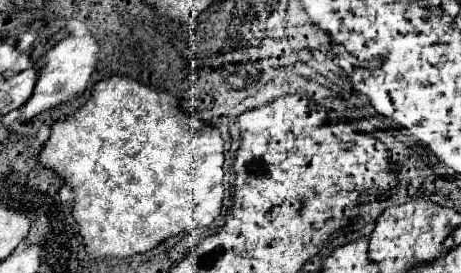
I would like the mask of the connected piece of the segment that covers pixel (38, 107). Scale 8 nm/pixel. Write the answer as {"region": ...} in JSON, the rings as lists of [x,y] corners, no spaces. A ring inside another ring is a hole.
{"region":[[[85,34],[81,38],[69,36],[69,38],[61,40],[59,44],[55,44],[45,54],[45,64],[41,66],[41,70],[37,74],[35,88],[33,88],[33,96],[23,106],[23,110],[19,114],[19,120],[21,122],[27,122],[27,120],[35,118],[37,114],[41,114],[41,112],[45,112],[49,108],[55,108],[55,106],[61,106],[61,104],[71,102],[73,98],[79,98],[85,92],[87,80],[89,80],[89,76],[95,70],[97,52],[99,52],[99,46],[93,40],[93,36],[89,36],[89,34]]]}

